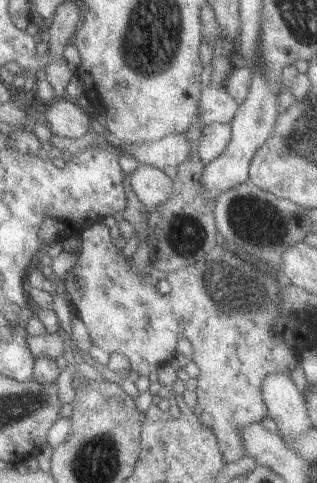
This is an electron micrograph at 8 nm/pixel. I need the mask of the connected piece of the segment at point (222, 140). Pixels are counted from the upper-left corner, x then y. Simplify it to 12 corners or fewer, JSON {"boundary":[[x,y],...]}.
{"boundary":[[228,123],[204,125],[197,156],[204,165],[222,154],[230,140]]}

